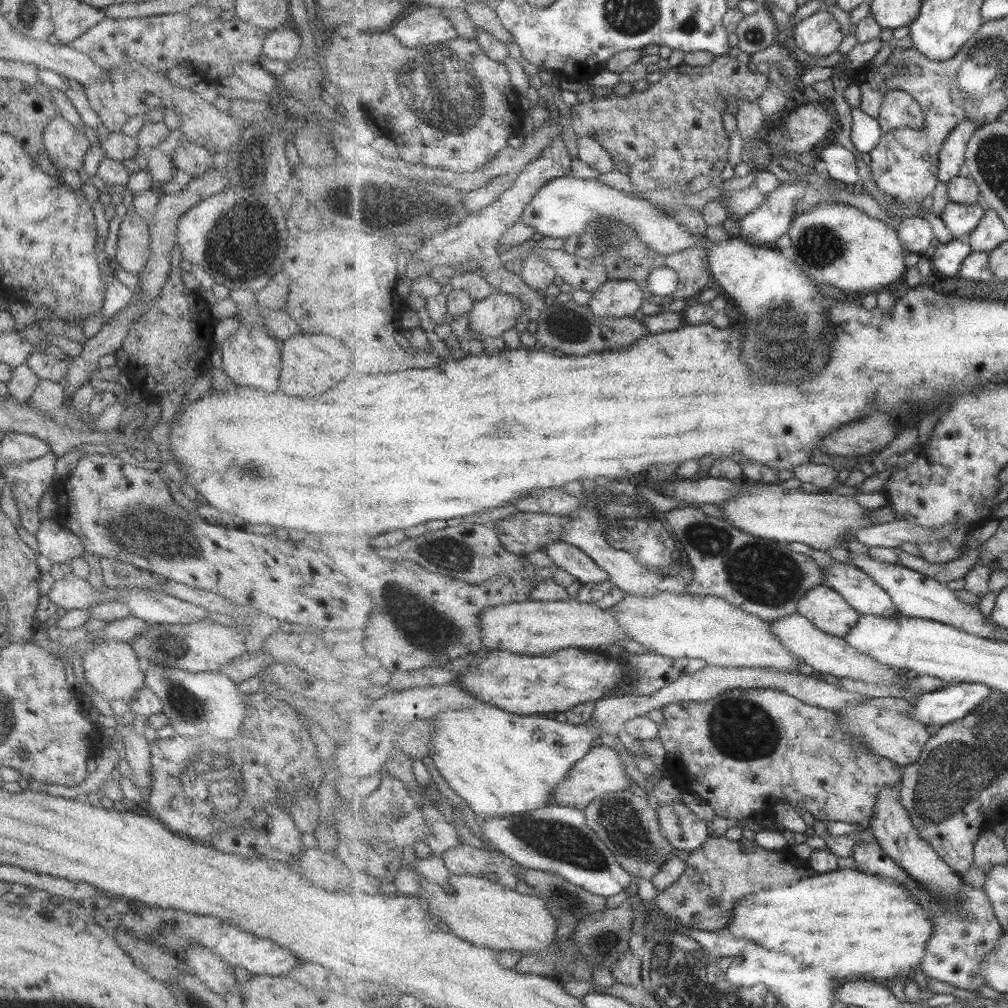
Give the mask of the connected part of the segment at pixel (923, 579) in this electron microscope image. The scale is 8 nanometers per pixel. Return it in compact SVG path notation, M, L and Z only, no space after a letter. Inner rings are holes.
M849 552L850 564L853 564L867 575L873 577L879 586L883 587L887 594L895 600L895 607L899 608L901 615L915 618L926 618L929 620L947 623L967 632L979 635L986 639L995 639L995 628L998 624L992 620L986 620L982 615L980 605L969 605L957 599L953 590L947 588L946 583L939 582L937 577L929 578L925 574L919 574L915 570L909 570L899 564L879 562L871 558L869 554L855 554Z

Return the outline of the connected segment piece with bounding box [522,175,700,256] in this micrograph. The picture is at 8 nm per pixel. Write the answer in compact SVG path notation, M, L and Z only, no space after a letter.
M571 175L553 178L537 193L522 216L523 222L532 226L537 233L563 239L583 234L592 222L602 218L612 218L630 226L655 252L667 256L683 252L698 244L700 240L685 225L676 221L675 217L662 213L662 210L657 209L651 202L639 198L637 194L613 190L598 178L583 179Z

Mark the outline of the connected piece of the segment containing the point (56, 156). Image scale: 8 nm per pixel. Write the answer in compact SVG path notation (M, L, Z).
M60 115L45 126L42 143L53 164L75 171L82 166L83 154L90 147L84 132L77 130Z

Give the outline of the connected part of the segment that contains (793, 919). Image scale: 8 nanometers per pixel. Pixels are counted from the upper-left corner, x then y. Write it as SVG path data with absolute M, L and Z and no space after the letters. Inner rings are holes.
M851 868L837 869L833 872L817 874L812 877L803 877L800 881L787 887L763 889L757 893L740 898L740 901L736 904L736 908L732 909L732 915L734 917L730 920L730 924L728 924L726 928L723 928L723 931L729 931L736 937L747 937L749 940L761 944L761 946L767 946L769 950L791 952L791 954L797 956L799 960L807 962L807 966L823 968L823 970L827 970L827 974L831 974L831 978L837 978L837 980L841 981L855 980L855 976L859 976L857 979L884 983L902 978L906 980L909 979L913 974L913 970L915 970L917 966L921 966L924 961L927 946L930 944L932 936L936 931L936 926L929 918L927 911L922 906L919 906L917 897L911 896L903 883L890 878L878 877L874 874L860 871L857 868L854 870Z

